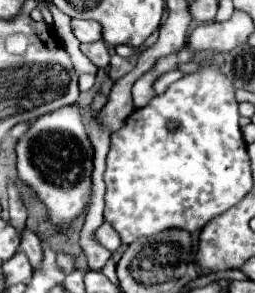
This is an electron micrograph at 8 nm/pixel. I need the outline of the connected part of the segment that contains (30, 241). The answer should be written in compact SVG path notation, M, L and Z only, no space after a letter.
M29 229L23 231L23 237L21 237L21 251L29 257L29 263L31 263L33 269L39 269L39 267L41 267L41 261L43 261L41 241L39 241L37 235L33 235Z

